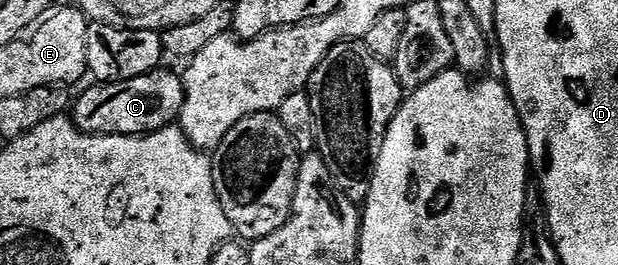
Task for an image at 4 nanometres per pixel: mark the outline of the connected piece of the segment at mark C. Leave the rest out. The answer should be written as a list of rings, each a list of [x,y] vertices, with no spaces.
[[[157,68],[125,82],[92,84],[89,90],[75,95],[70,117],[85,134],[153,134],[179,119],[184,103],[184,79],[172,70]]]

